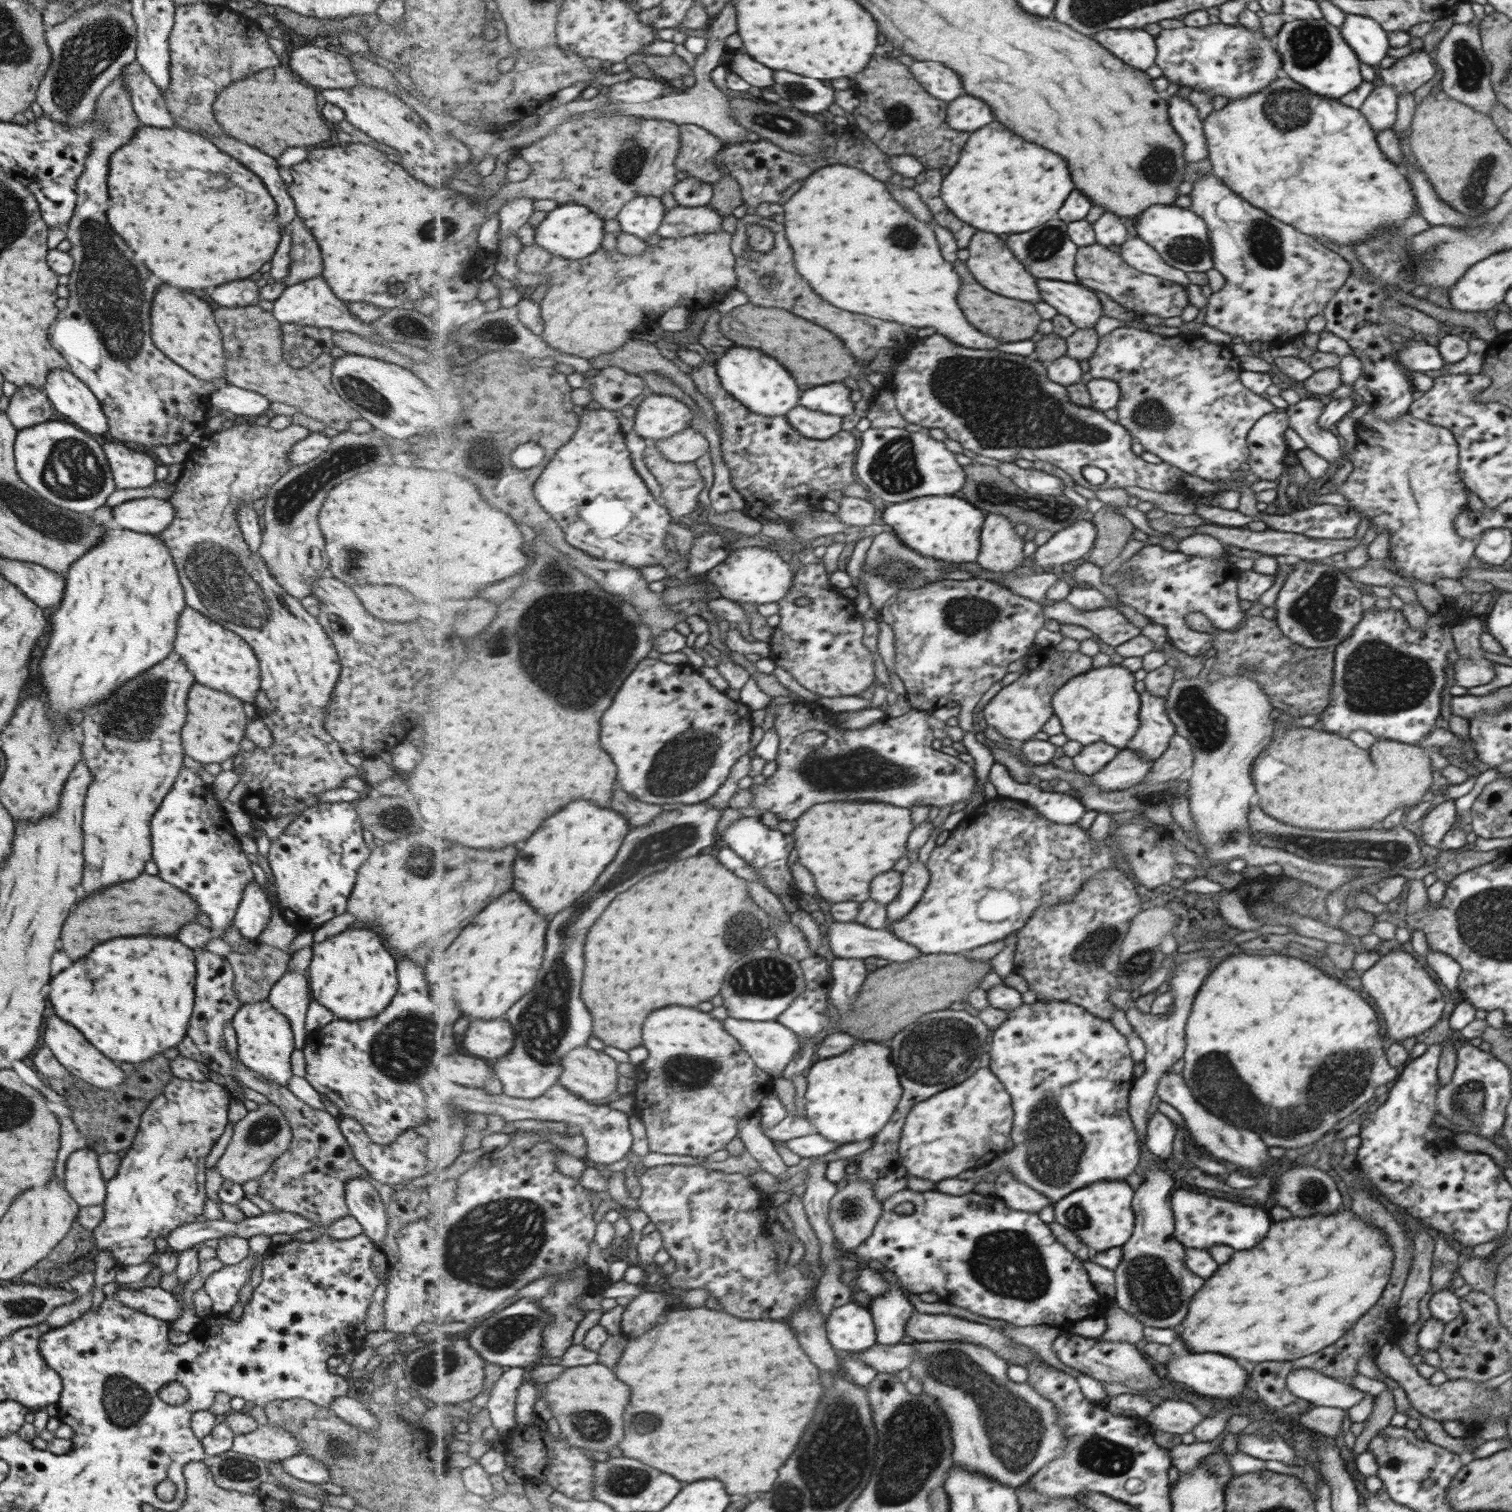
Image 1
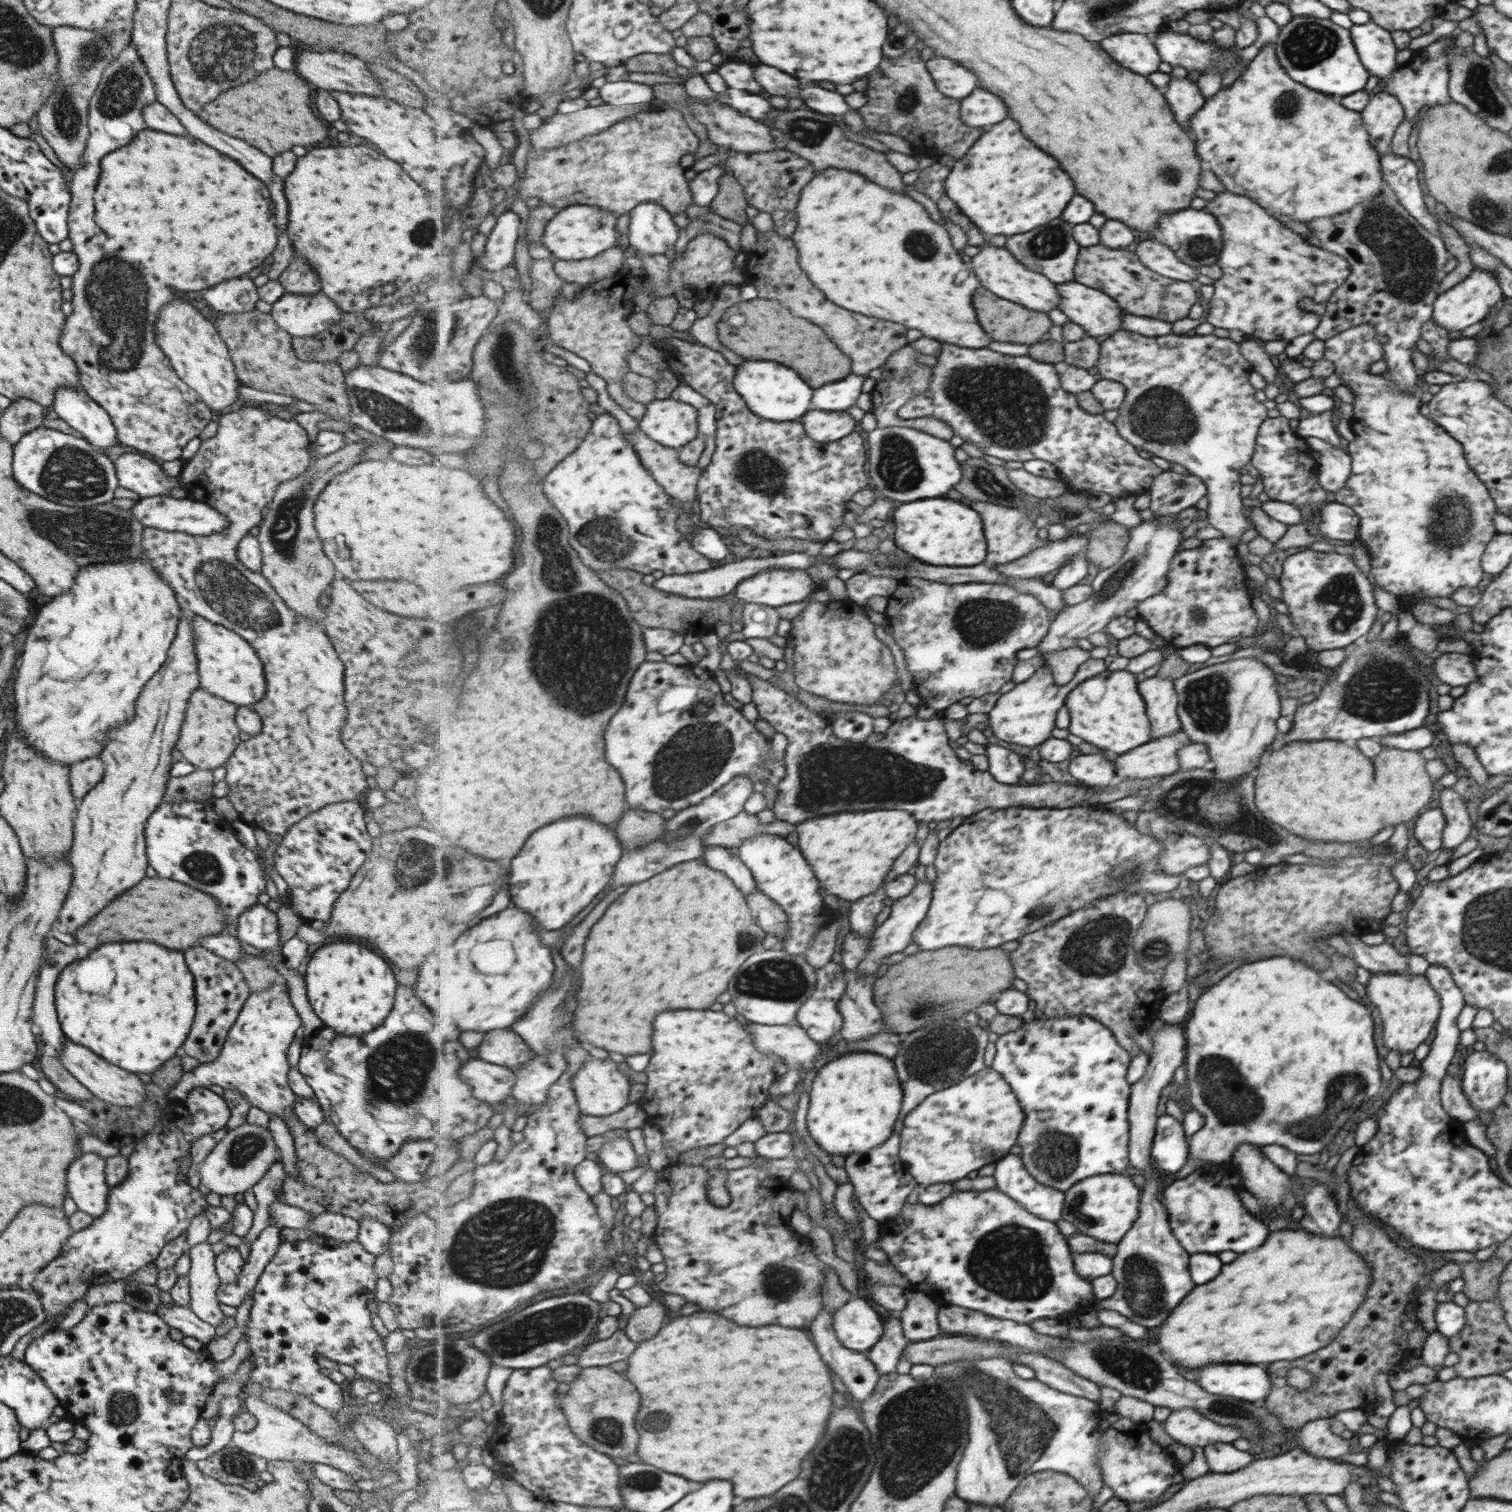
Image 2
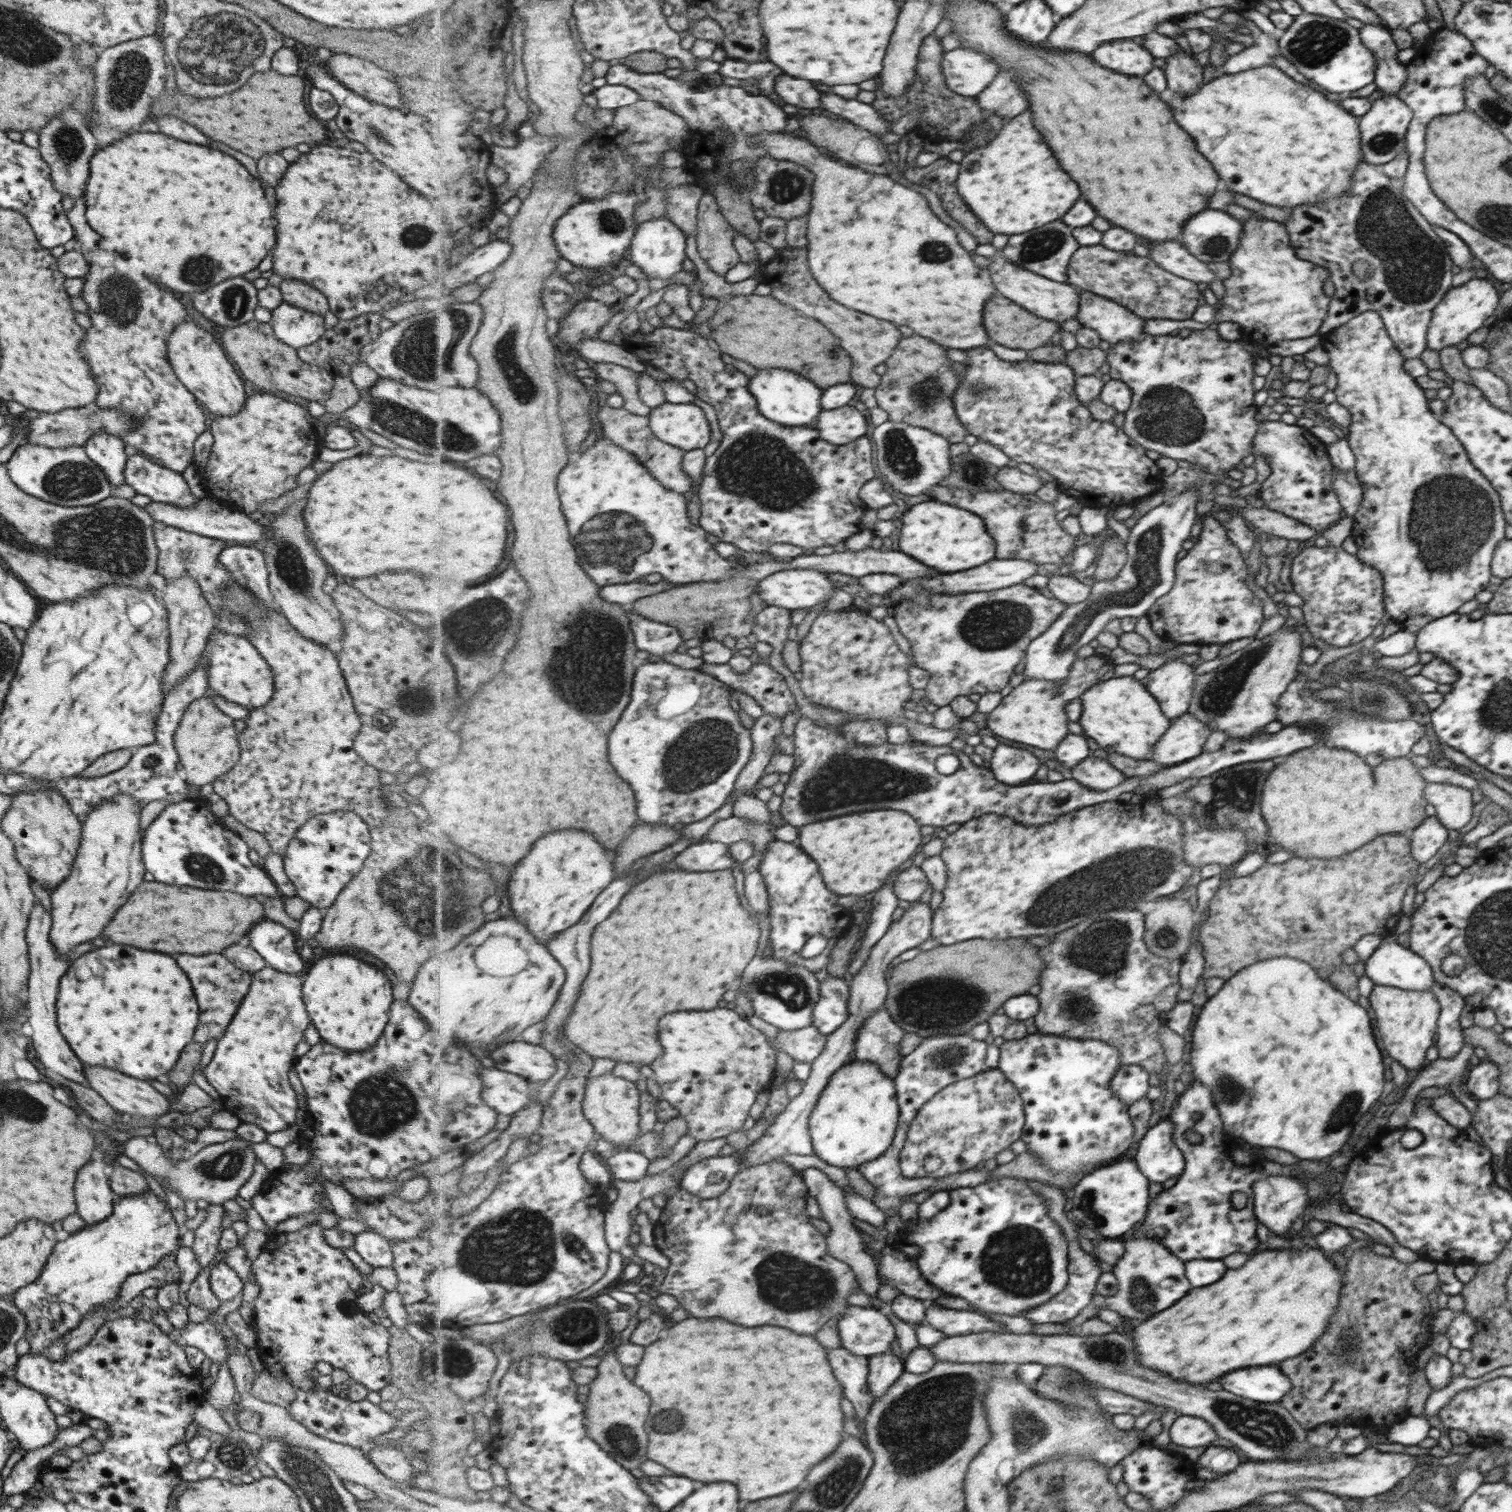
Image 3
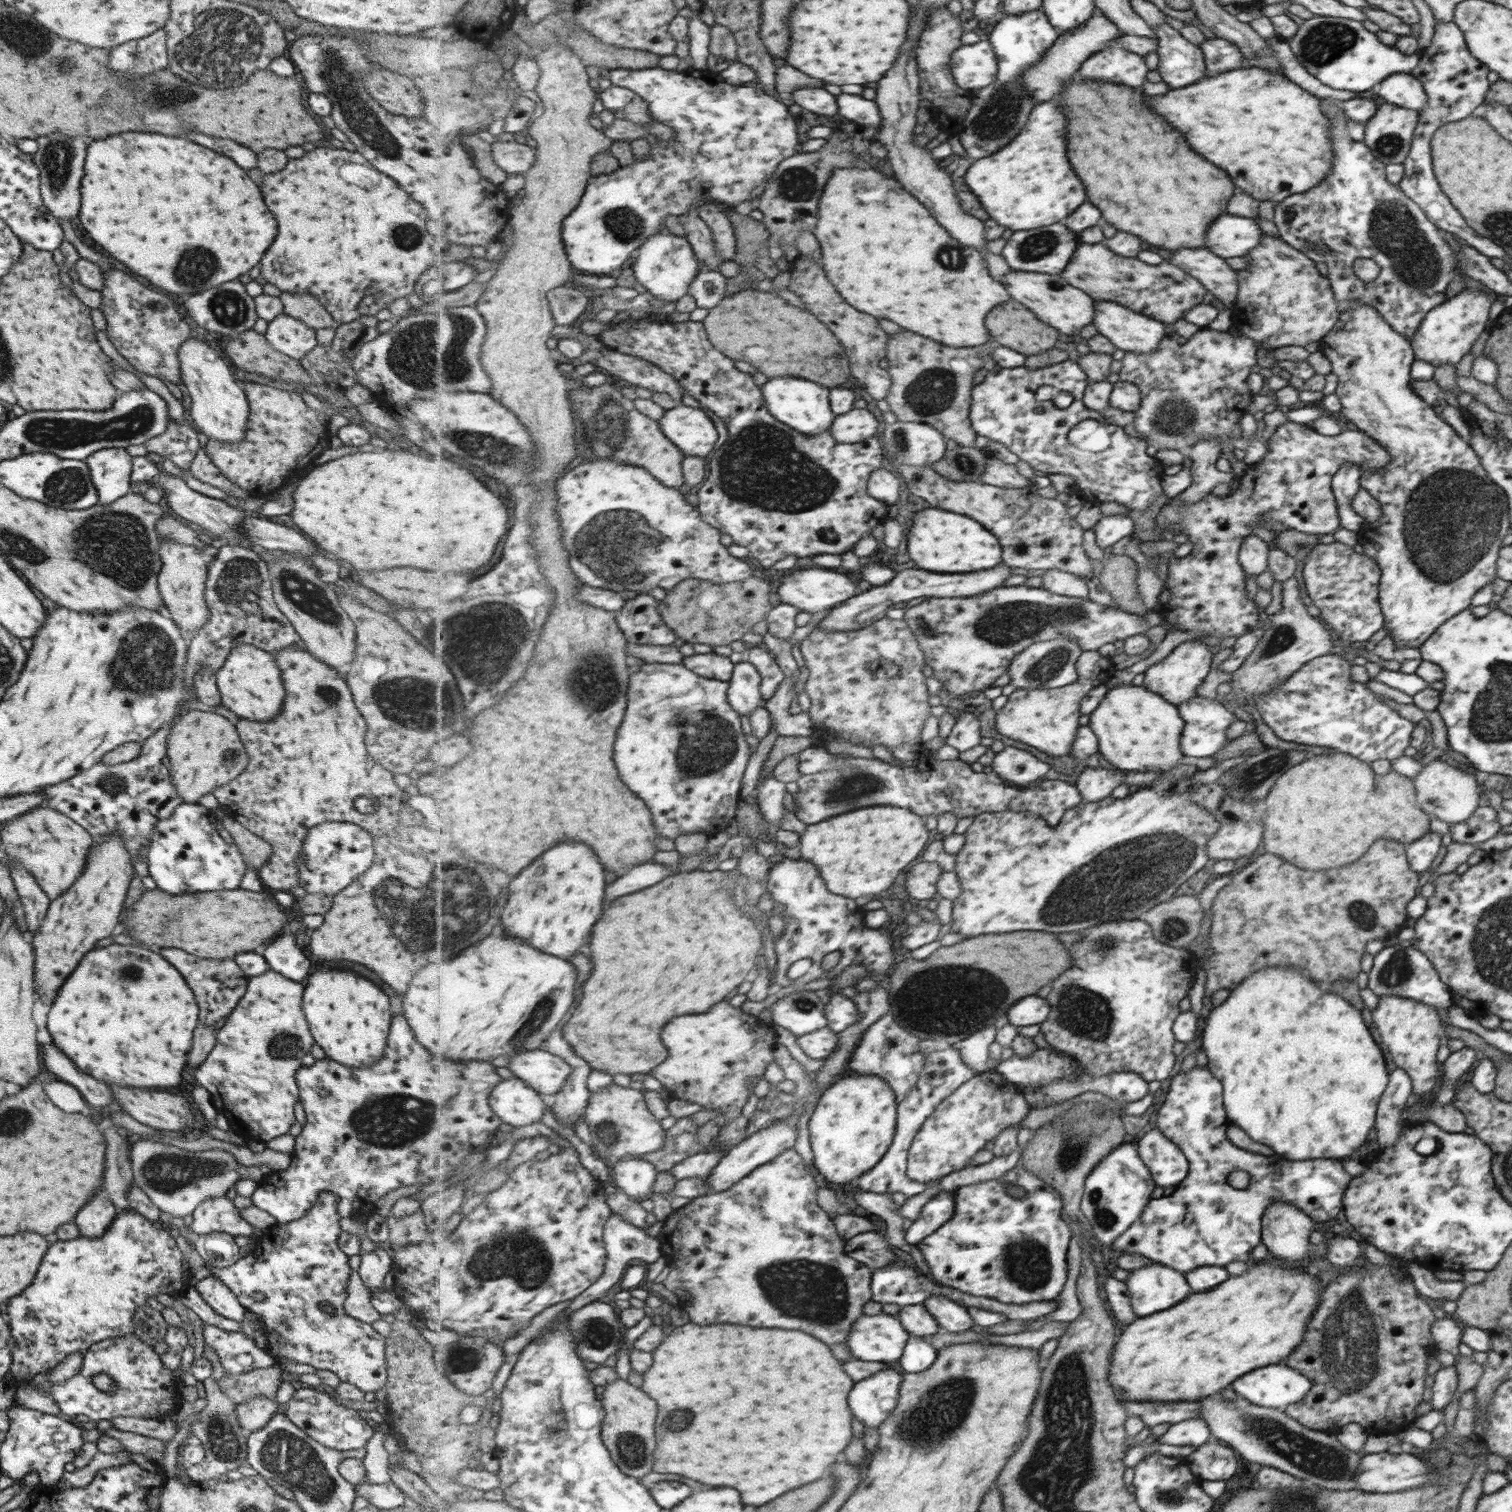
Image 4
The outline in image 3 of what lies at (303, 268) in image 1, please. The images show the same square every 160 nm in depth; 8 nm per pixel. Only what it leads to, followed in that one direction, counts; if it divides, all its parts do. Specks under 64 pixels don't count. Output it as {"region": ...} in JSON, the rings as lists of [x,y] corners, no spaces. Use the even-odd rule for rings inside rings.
{"region":[[[282,280],[279,284],[283,302],[323,316],[328,311],[328,302],[319,290],[299,280]]]}

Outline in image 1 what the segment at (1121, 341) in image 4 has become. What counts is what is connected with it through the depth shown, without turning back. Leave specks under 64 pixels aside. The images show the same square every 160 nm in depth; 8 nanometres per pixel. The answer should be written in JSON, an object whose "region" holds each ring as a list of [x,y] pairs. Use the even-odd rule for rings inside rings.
{"region":[[[1039,279],[1042,300],[1068,316],[1079,329],[1095,328],[1104,314],[1101,294],[1080,283]]]}

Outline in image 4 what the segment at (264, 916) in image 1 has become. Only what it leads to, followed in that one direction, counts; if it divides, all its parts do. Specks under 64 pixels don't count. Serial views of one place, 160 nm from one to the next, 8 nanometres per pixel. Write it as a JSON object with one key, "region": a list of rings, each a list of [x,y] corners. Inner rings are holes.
{"region":[[[289,932],[275,936],[275,940],[263,948],[262,957],[266,960],[268,969],[294,981],[307,978],[311,968],[309,960],[295,946],[293,936]]]}

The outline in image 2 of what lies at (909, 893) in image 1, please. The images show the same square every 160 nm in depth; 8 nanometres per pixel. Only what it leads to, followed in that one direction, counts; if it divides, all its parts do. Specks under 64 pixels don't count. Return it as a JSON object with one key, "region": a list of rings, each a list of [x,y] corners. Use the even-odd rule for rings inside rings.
{"region":[[[927,879],[920,880],[909,896],[893,902],[891,905],[891,916],[875,931],[870,953],[867,955],[864,962],[862,962],[857,968],[865,978],[871,976],[871,978],[875,978],[877,982],[879,980],[877,972],[879,972],[881,960],[883,960],[885,956],[891,956],[891,954],[903,952],[909,944],[914,943],[914,934],[917,932],[918,926],[922,924],[927,913],[930,912],[930,904],[933,901],[933,890],[934,885],[930,884]]]}

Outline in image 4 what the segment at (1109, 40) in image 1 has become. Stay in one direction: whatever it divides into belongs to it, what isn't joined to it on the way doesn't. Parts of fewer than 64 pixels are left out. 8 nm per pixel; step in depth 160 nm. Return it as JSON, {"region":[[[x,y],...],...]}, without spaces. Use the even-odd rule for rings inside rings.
{"region":[[[1111,44],[1101,49],[1099,54],[1095,54],[1095,58],[1087,60],[1087,66],[1083,66],[1081,76],[1085,80],[1099,78],[1103,82],[1119,82],[1119,84],[1135,88],[1145,80],[1145,74],[1149,71],[1143,60],[1143,55],[1131,54]]]}

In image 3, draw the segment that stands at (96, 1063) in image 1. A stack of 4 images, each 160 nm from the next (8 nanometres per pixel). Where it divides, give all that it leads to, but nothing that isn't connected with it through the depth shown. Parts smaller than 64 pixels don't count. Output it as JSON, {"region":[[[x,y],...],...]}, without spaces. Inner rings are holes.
{"region":[[[83,1066],[82,1071],[88,1087],[115,1111],[149,1118],[169,1112],[169,1098],[153,1089],[148,1081],[135,1080],[101,1066]]]}

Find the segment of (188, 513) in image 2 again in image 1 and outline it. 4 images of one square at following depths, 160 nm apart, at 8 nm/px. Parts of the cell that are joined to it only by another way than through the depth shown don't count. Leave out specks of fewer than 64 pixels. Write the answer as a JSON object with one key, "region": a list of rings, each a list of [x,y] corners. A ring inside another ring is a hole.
{"region":[[[136,498],[110,509],[113,520],[121,528],[136,533],[158,534],[174,519],[173,507],[167,499]]]}

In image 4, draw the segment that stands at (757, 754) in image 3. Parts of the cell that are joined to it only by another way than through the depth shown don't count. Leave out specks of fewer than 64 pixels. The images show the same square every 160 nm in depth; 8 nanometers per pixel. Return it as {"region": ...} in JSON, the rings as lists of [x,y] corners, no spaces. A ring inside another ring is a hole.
{"region":[[[789,677],[785,678],[778,689],[778,693],[765,708],[771,713],[773,730],[781,736],[811,736],[813,732],[812,720],[807,716],[793,716],[790,712],[791,704],[795,700],[795,688]]]}

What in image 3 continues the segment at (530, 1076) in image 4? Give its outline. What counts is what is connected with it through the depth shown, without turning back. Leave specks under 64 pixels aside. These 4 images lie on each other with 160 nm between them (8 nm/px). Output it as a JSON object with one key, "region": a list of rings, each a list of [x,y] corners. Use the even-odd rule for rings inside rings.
{"region":[[[523,1040],[499,1045],[489,1056],[495,1067],[525,1077],[536,1087],[557,1072],[557,1062],[551,1051]]]}

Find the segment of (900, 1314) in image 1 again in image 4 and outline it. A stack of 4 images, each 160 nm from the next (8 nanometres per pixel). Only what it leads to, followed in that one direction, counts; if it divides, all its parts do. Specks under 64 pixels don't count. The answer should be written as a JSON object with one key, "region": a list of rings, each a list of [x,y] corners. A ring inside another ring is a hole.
{"region":[[[889,1366],[856,1383],[851,1392],[851,1408],[865,1429],[881,1428],[896,1409],[903,1379],[904,1375]]]}

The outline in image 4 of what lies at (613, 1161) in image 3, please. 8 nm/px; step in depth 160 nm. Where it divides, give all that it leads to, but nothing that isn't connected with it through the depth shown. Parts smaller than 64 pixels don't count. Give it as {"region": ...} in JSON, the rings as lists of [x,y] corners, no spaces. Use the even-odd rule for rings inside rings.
{"region":[[[646,1158],[615,1160],[610,1170],[615,1187],[635,1201],[649,1199],[659,1178],[655,1165]]]}

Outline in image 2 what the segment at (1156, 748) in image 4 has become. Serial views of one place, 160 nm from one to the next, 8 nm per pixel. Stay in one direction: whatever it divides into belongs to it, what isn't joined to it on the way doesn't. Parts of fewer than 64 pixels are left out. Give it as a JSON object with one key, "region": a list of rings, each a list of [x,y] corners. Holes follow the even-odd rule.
{"region":[[[1123,670],[1109,671],[1088,678],[1069,694],[1066,700],[1067,709],[1071,713],[1069,730],[1075,736],[1081,736],[1085,742],[1102,751],[1117,755],[1129,753],[1131,749],[1145,744],[1151,739],[1152,728],[1149,716],[1145,716],[1142,694],[1137,694],[1135,676]]]}

